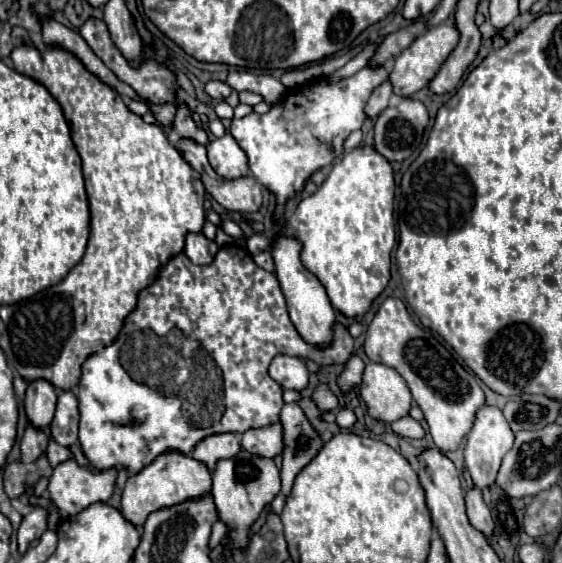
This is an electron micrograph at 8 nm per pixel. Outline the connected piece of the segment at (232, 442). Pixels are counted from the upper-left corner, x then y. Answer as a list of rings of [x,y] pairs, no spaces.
[[[212,435],[208,439],[202,439],[194,451],[192,459],[198,459],[210,473],[214,473],[216,463],[220,459],[232,459],[240,451],[240,435]]]

